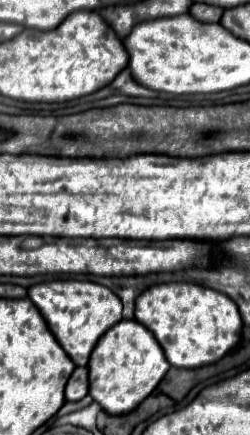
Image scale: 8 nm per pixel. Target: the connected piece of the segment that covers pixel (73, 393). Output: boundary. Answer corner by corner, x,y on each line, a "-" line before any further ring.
76,367
66,385
66,401
80,401
88,395
88,367

